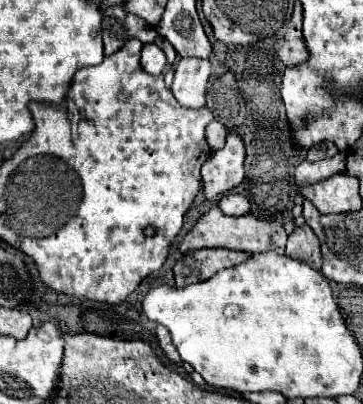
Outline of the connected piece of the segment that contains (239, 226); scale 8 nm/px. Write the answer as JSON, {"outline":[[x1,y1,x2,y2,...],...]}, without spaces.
{"outline":[[212,206,206,210,200,220,194,224,194,228,182,238,178,248,182,252,186,250,198,250,198,248,230,248,230,250,242,250,242,252,268,252,274,250,278,254,284,254,286,246,286,232,280,222,264,222,254,218,252,214,244,216,226,216,220,212,218,206]]}

